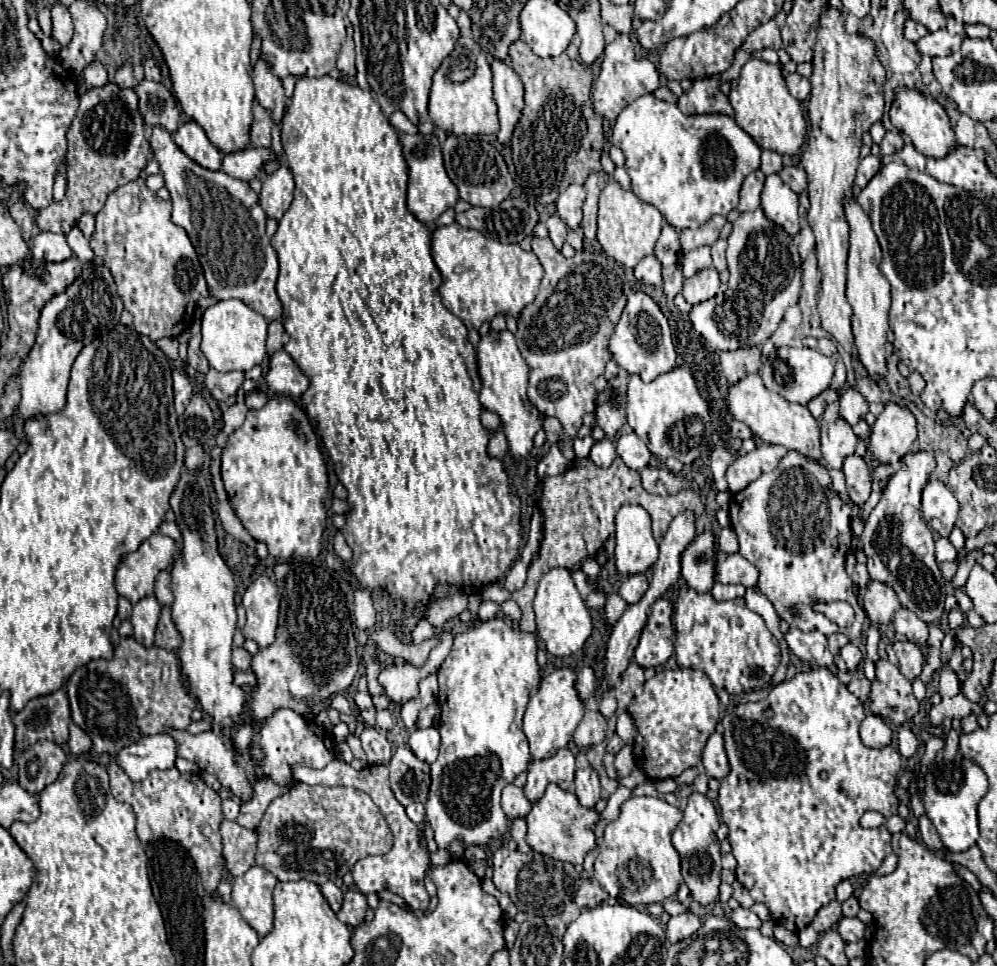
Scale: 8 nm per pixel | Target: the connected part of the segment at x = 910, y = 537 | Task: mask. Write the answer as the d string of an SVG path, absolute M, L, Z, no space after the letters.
M914 452L912 456L906 456L902 468L884 488L878 506L870 512L864 534L860 536L864 554L868 556L870 578L894 588L902 608L914 612L928 624L940 620L946 598L946 580L934 560L934 538L920 514L920 494L934 466L934 456L928 452Z

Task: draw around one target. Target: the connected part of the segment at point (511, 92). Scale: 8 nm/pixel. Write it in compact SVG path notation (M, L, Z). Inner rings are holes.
M492 60L492 74L494 74L494 102L498 106L498 120L500 120L498 142L510 146L510 136L522 116L524 88L518 74L502 60Z

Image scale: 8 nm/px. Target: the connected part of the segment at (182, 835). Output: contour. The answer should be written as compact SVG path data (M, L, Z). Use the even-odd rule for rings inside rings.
M116 762L108 766L110 774L110 790L116 800L126 802L136 812L136 832L142 844L154 842L160 838L172 840L186 848L190 858L194 860L196 870L200 872L200 882L208 894L212 894L220 880L226 876L222 864L222 840L218 834L220 822L224 820L220 808L220 796L208 788L206 784L198 784L191 776L181 774L176 767L168 770L152 770L144 782L132 784L132 780L118 768Z

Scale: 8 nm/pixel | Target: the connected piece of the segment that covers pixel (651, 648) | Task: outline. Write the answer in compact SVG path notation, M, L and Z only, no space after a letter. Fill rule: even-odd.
M658 598L652 604L652 614L642 630L640 642L634 652L634 660L642 668L656 668L674 654L674 626L672 604L666 598Z

